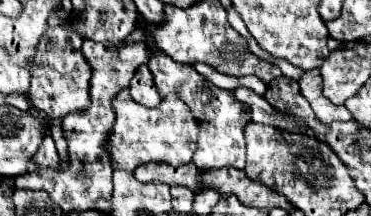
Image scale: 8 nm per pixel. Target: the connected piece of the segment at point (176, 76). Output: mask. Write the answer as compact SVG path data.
M149 47L153 57L149 61L149 71L153 73L155 87L165 99L165 95L175 93L181 97L195 121L199 123L199 139L197 139L197 151L195 151L195 165L199 169L209 169L209 167L235 167L243 169L245 167L245 137L243 137L243 125L249 121L249 107L245 103L237 101L231 91L219 89L213 83L209 83L205 77L201 77L193 67L185 63L175 63L169 59L163 51Z

